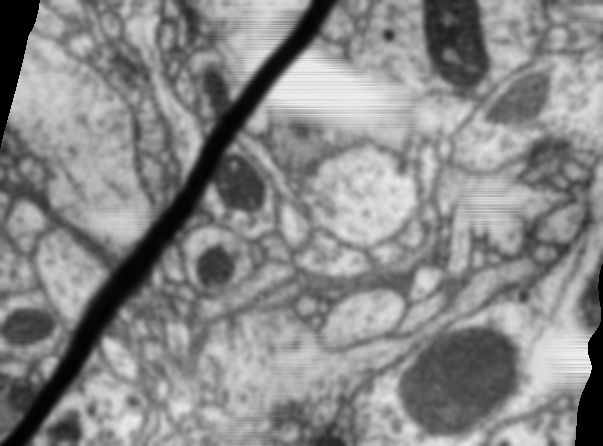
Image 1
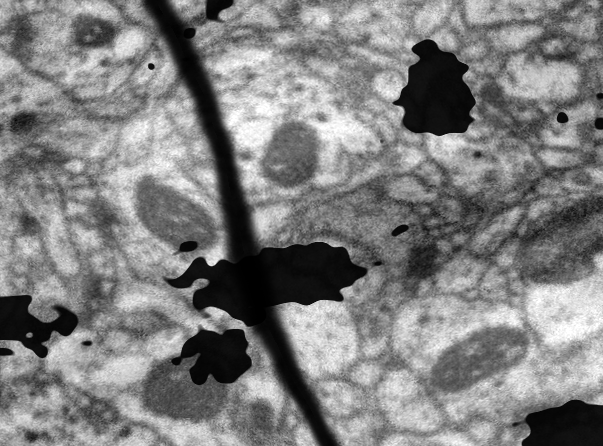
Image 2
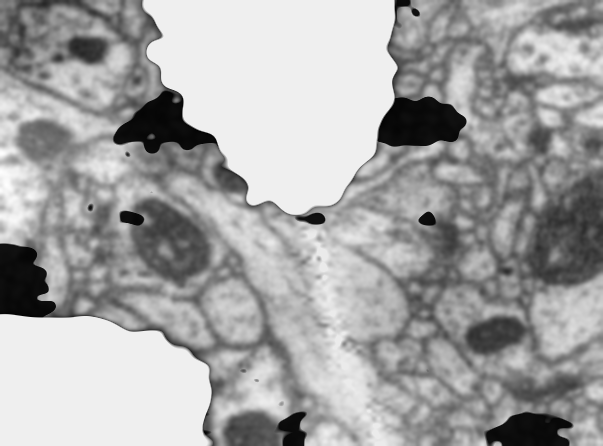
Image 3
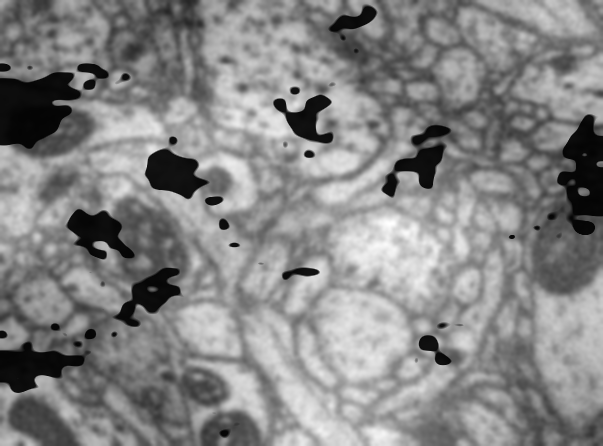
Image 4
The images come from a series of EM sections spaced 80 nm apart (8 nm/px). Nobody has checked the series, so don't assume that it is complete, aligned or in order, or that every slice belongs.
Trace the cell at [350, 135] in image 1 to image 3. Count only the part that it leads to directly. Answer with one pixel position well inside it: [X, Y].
[410, 195]

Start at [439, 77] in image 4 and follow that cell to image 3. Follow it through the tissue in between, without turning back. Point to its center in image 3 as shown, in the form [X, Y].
[514, 136]

